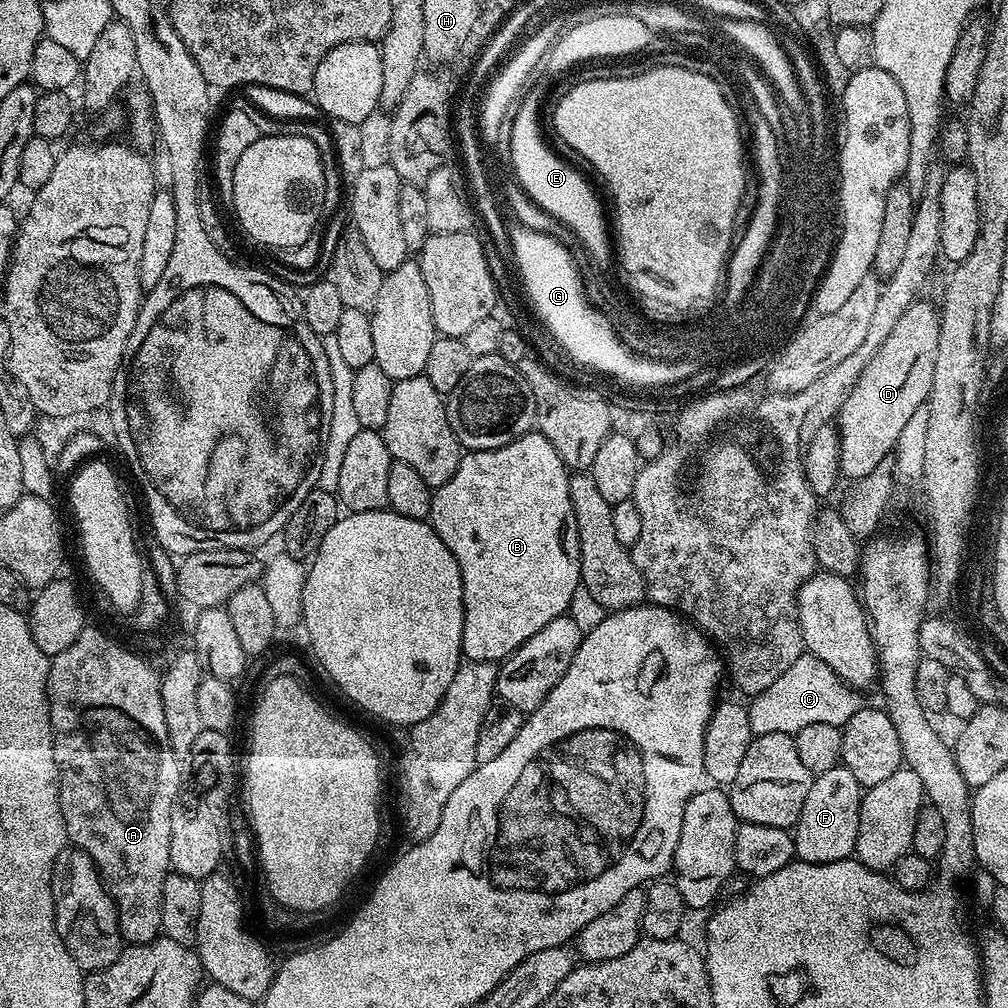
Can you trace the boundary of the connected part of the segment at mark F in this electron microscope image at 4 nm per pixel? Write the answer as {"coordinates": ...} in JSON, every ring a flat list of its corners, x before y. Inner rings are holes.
{"coordinates":[[843,766,826,770,826,774,815,777,810,786,810,794,806,794,806,802,802,802,802,814,794,829,796,856,811,864,829,864,849,859,856,851,861,795,862,789,858,778,854,778,854,774,850,774,850,770]]}

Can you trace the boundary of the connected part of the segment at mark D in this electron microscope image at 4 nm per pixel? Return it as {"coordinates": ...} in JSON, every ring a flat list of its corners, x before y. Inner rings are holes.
{"coordinates":[[925,298,917,299,902,314,898,320,898,326,890,330,890,338,882,342,882,346,870,358,866,370,858,378,858,382,850,390,850,394,844,400,838,413,840,420,840,432,838,431,838,472,841,477,849,476,852,482,871,477,876,467,884,459,893,455,898,434,906,427,906,422,910,422,914,410,923,407,929,400,931,386,934,382,935,355,938,354,941,313,937,305,931,304]]}

